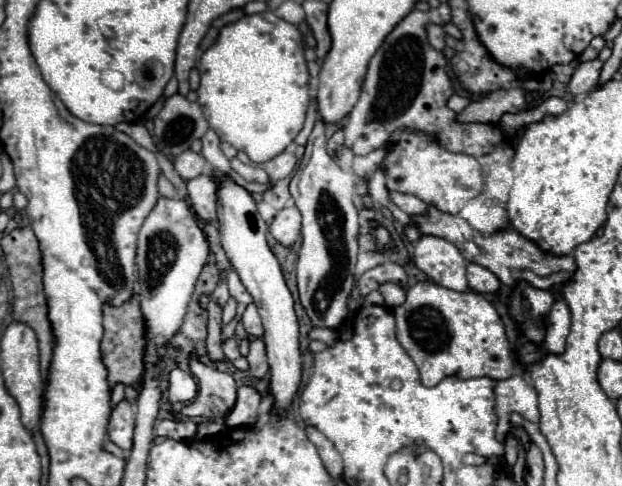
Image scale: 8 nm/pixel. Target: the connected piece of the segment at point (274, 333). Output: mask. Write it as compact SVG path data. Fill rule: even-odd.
M213 175L213 179L219 183L219 187L217 187L217 227L219 227L219 235L221 235L221 247L225 249L227 259L231 261L231 267L237 271L241 283L253 297L253 301L259 309L259 315L263 319L263 327L265 327L263 341L267 347L267 359L269 359L269 367L271 367L269 391L275 397L275 409L285 411L291 405L291 401L299 389L299 381L301 381L299 323L297 323L297 315L295 315L295 301L285 283L281 265L267 243L267 223L261 219L251 193L227 175Z

